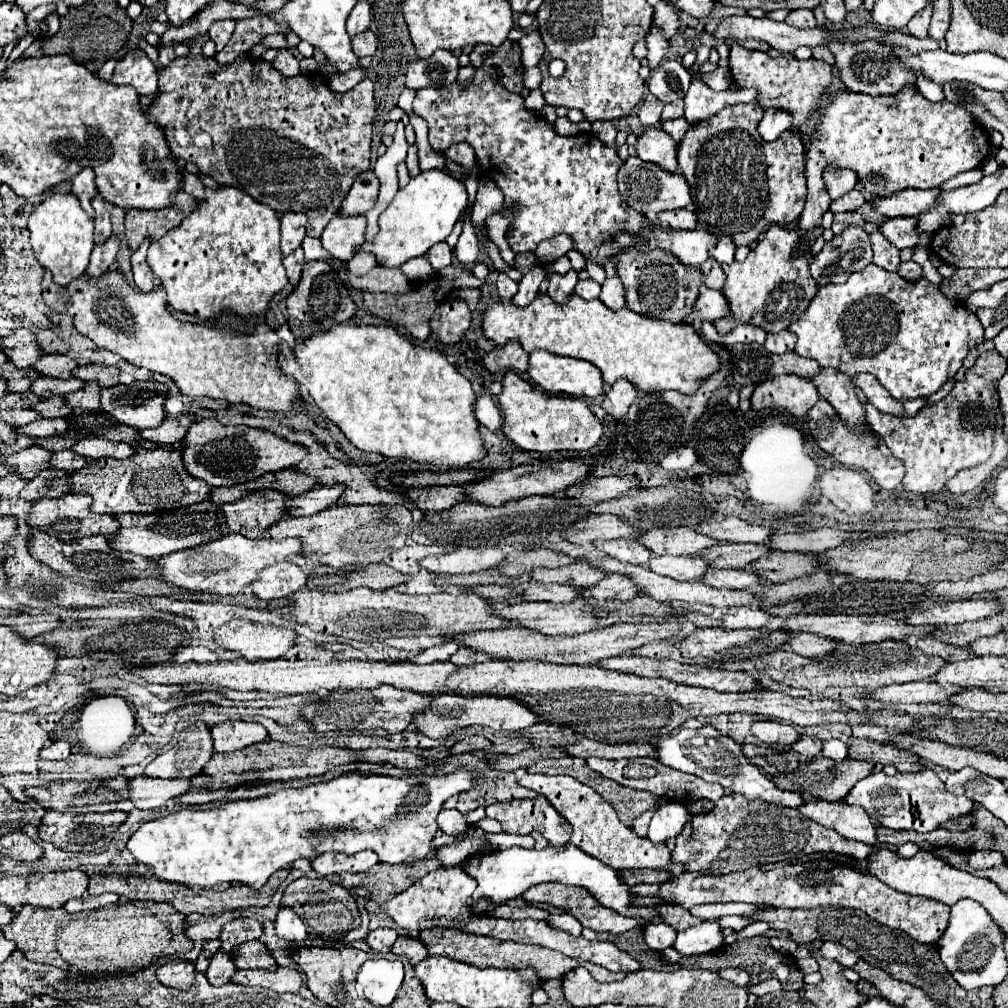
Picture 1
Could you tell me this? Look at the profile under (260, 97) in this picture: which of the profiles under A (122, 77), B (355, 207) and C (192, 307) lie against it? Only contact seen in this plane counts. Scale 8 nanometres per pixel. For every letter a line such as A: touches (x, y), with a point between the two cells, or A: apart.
A: touches (158, 79)
B: touches (350, 188)
C: touches (251, 197)

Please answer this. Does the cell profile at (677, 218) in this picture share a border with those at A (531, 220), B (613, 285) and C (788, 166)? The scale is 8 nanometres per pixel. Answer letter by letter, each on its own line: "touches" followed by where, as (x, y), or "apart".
A: touches (673, 228)
B: apart
C: touches (696, 217)

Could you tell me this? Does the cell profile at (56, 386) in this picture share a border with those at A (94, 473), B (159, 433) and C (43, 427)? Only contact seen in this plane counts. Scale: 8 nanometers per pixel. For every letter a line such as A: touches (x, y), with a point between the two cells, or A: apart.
A: apart
B: apart
C: apart

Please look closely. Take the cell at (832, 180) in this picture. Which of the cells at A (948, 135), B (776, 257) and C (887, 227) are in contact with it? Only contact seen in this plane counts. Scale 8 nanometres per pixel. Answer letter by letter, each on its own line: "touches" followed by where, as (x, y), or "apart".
A: touches (835, 165)
B: apart
C: apart

